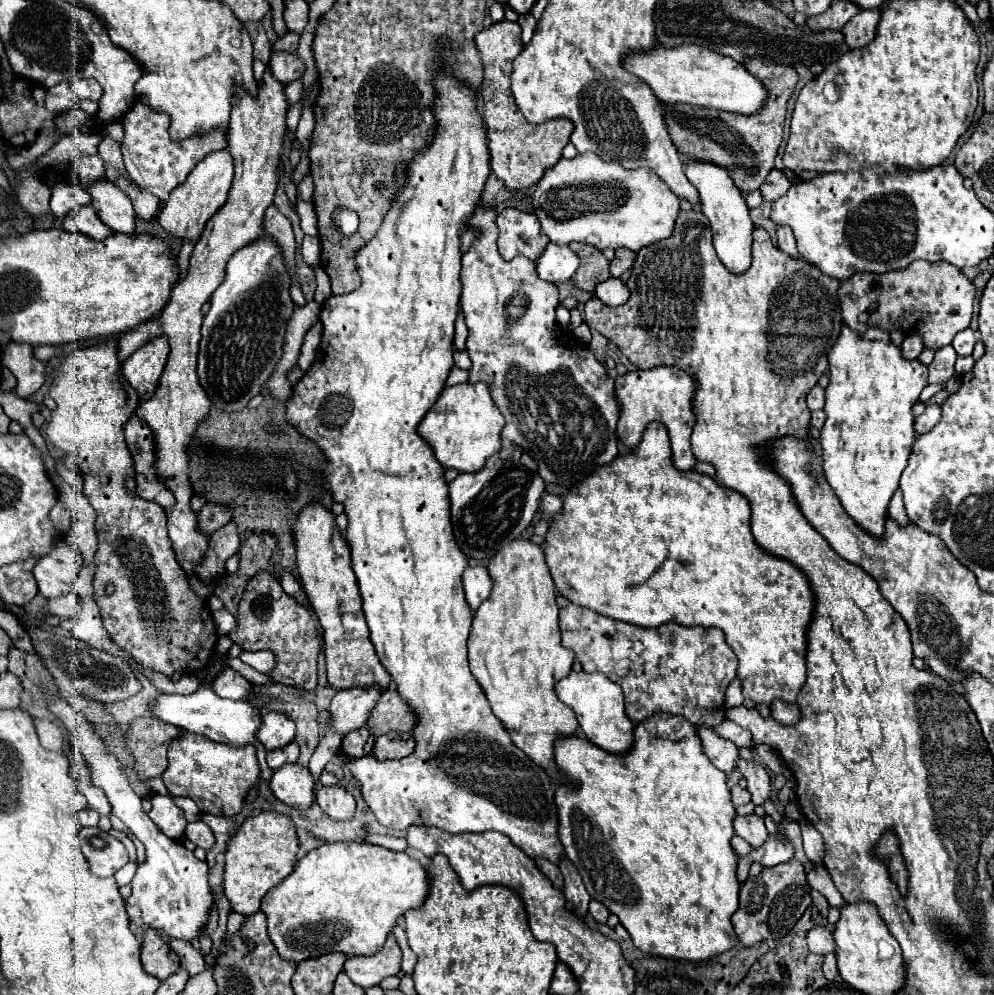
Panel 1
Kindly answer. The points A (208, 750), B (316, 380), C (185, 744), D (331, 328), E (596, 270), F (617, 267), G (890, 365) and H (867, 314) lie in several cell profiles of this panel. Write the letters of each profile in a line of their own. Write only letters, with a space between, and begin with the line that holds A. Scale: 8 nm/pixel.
A C
B D
E
F
G
H

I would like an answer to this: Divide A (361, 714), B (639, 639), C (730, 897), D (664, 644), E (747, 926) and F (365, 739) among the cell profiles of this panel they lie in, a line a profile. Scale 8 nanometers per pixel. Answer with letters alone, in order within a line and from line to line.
A
B D
C
E
F

